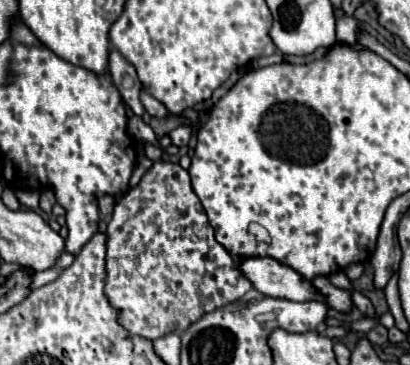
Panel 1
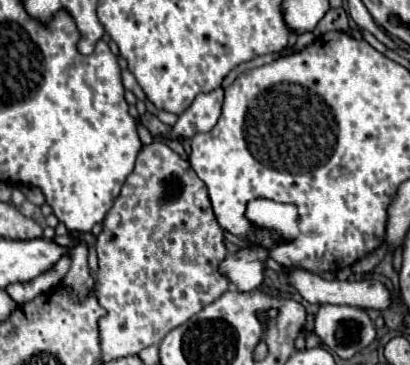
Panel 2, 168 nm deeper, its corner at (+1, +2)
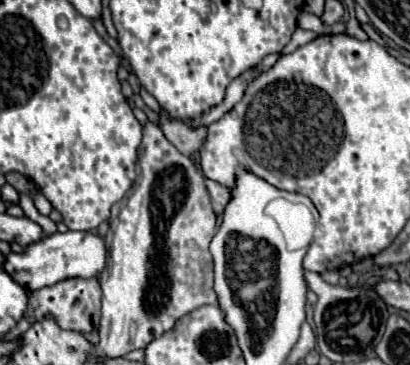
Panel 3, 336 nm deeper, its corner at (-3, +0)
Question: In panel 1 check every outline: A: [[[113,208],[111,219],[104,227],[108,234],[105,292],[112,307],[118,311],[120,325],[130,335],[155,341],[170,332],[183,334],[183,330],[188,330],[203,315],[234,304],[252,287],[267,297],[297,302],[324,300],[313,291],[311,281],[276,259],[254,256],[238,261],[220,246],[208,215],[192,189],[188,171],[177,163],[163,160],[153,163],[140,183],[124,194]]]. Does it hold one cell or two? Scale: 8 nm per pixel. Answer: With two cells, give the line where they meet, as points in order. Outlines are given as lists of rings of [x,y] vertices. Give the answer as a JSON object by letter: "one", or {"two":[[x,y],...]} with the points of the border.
{"A":{"two":[[238,261],[237,268],[252,286]]}}

